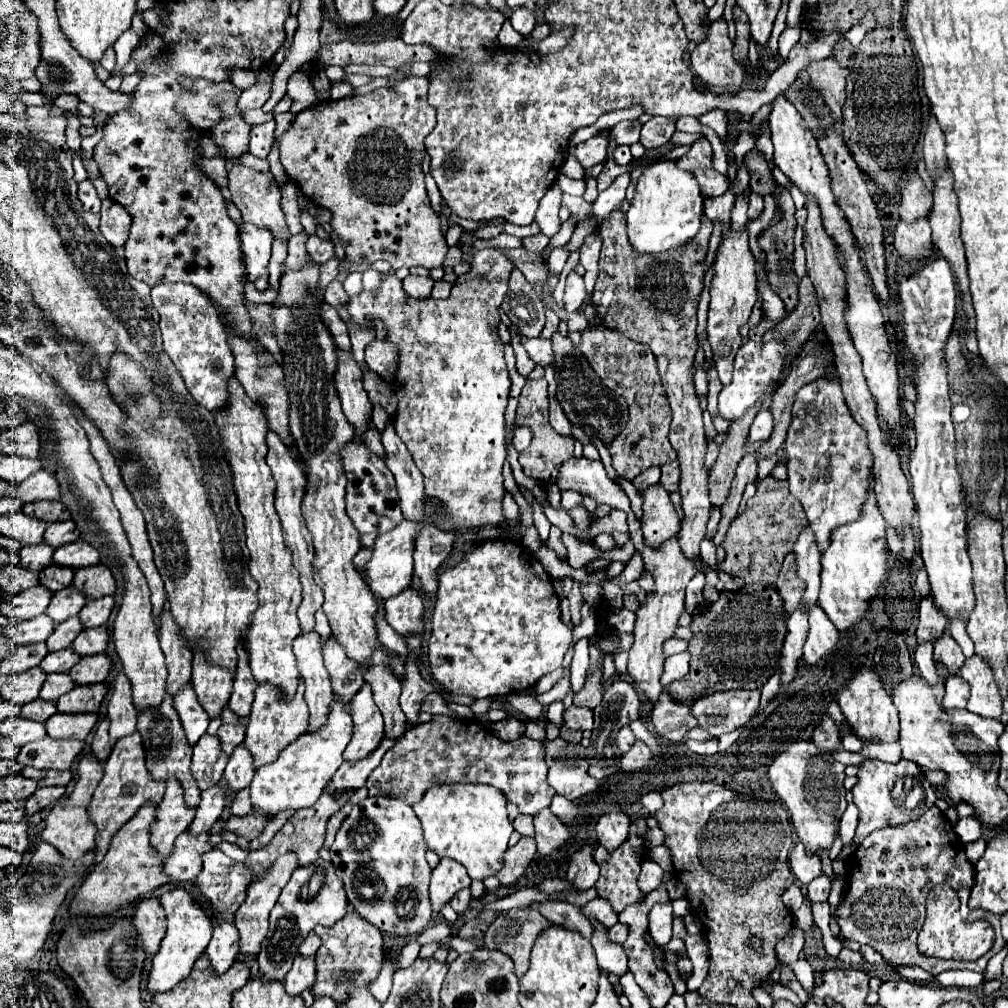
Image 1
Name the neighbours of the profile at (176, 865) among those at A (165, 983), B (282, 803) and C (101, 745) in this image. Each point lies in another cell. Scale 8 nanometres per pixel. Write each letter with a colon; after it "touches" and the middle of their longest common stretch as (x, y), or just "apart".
A: touches (175, 885)
B: apart
C: apart

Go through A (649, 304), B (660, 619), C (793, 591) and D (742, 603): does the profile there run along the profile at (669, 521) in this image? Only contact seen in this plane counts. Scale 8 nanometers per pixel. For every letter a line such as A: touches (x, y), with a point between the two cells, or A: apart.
A: touches (680, 528)
B: touches (654, 548)
C: apart
D: apart

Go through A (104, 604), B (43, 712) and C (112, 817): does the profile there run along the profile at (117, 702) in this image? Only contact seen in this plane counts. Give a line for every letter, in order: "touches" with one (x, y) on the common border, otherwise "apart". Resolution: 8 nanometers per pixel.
A: apart
B: apart
C: touches (124, 737)

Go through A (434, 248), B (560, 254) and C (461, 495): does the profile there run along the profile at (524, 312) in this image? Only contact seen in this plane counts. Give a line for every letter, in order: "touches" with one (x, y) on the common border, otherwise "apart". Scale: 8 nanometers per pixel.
A: apart
B: apart
C: touches (507, 288)

